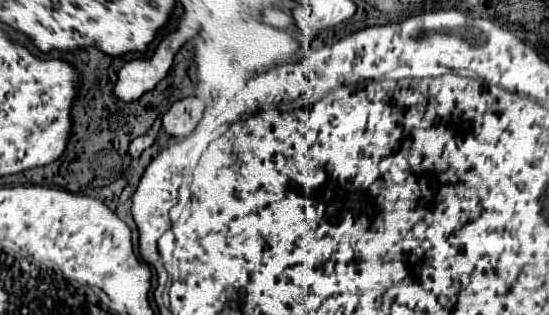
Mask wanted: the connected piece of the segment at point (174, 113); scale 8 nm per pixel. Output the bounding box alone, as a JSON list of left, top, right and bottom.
[163,97,205,137]

